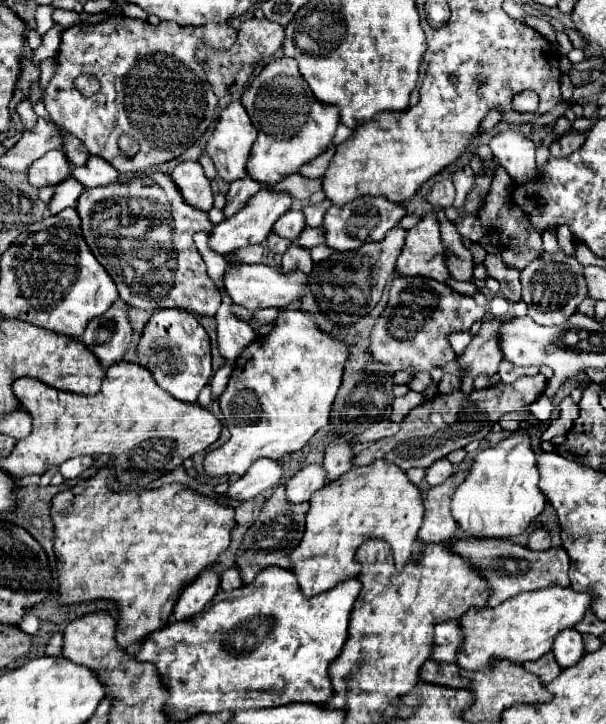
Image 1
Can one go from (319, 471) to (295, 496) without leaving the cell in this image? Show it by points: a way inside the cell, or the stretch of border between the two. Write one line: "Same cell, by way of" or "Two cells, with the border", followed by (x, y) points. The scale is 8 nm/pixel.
Same cell, by way of (306, 481)

